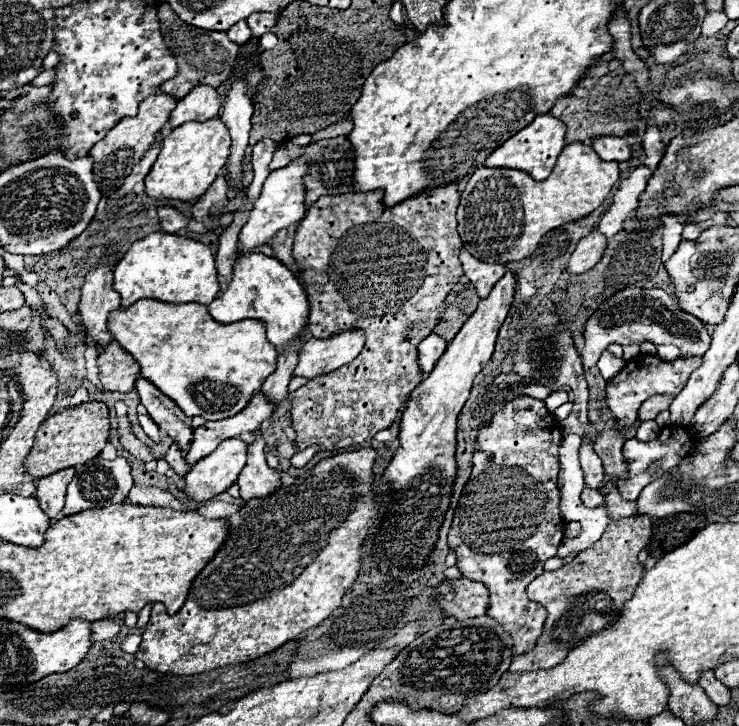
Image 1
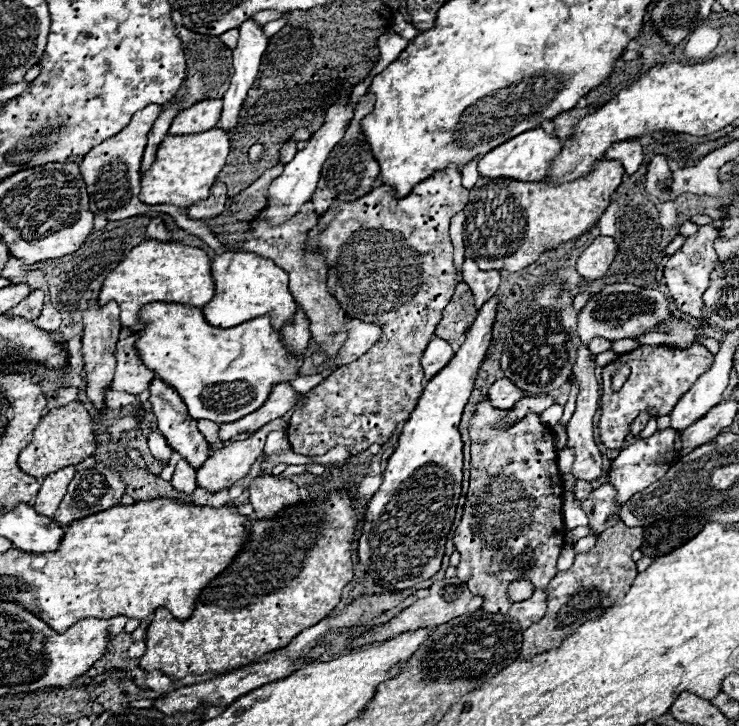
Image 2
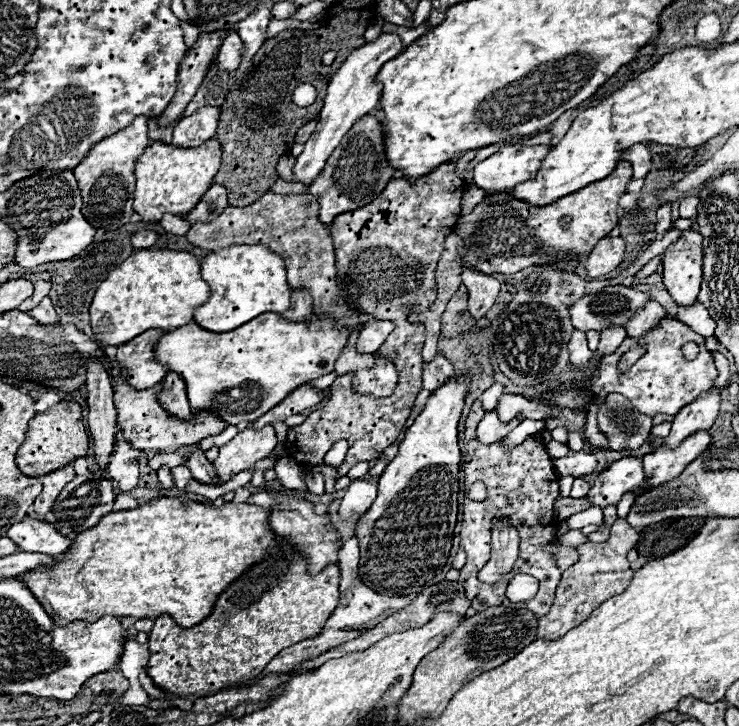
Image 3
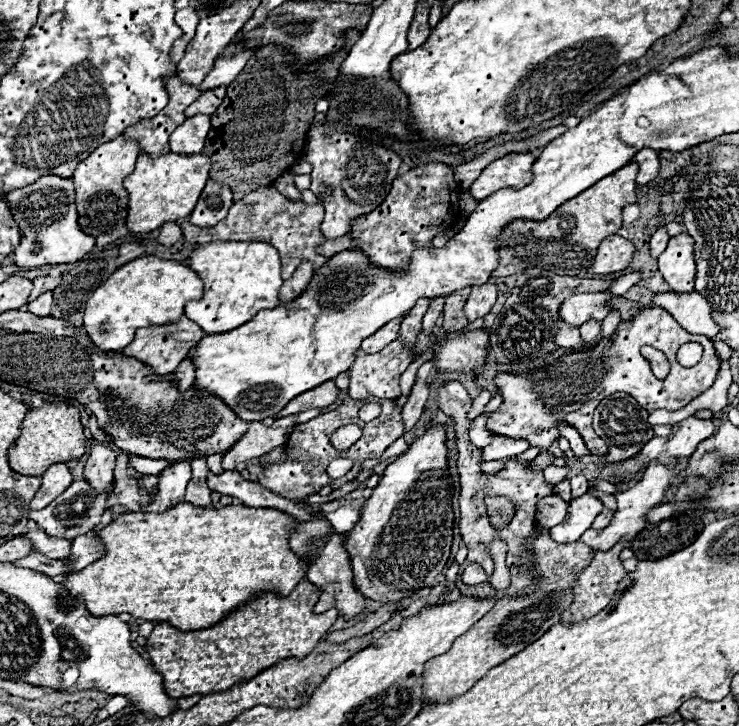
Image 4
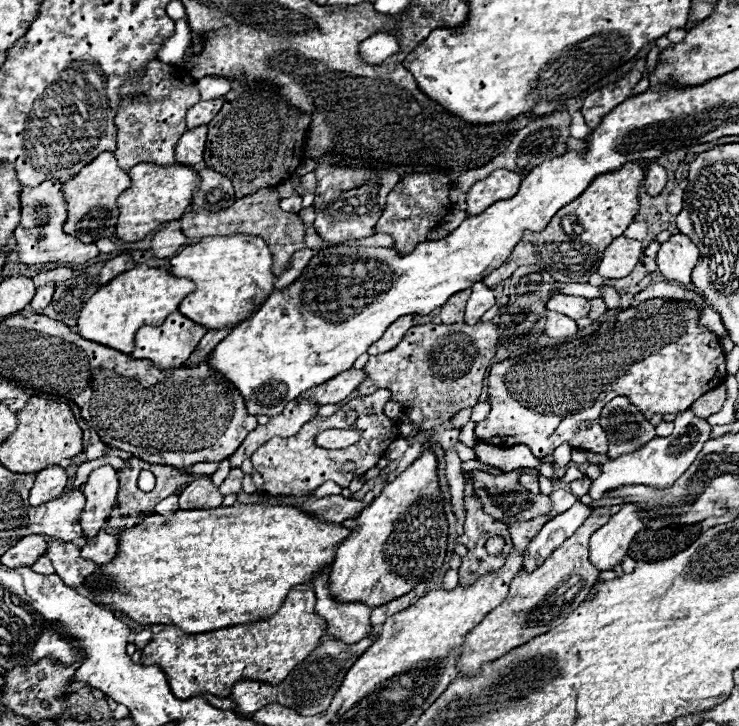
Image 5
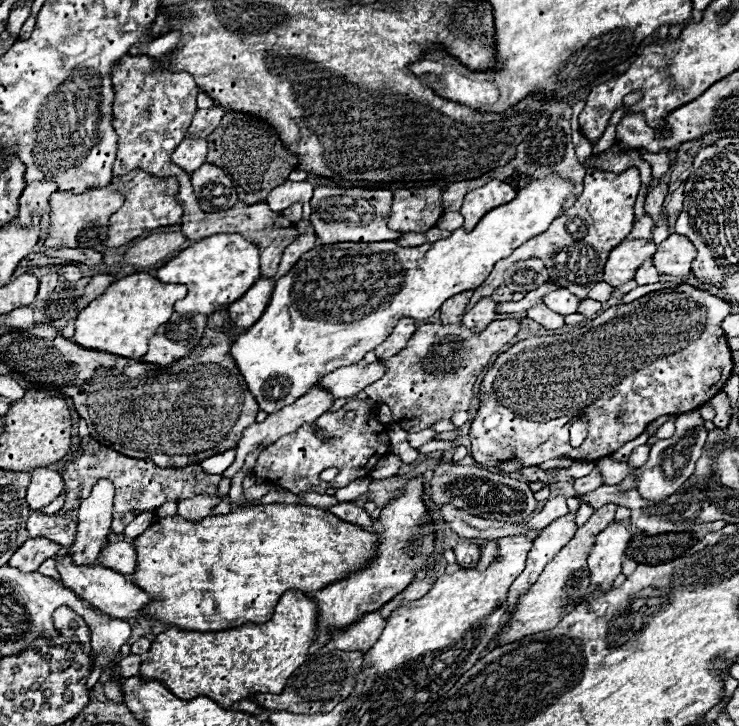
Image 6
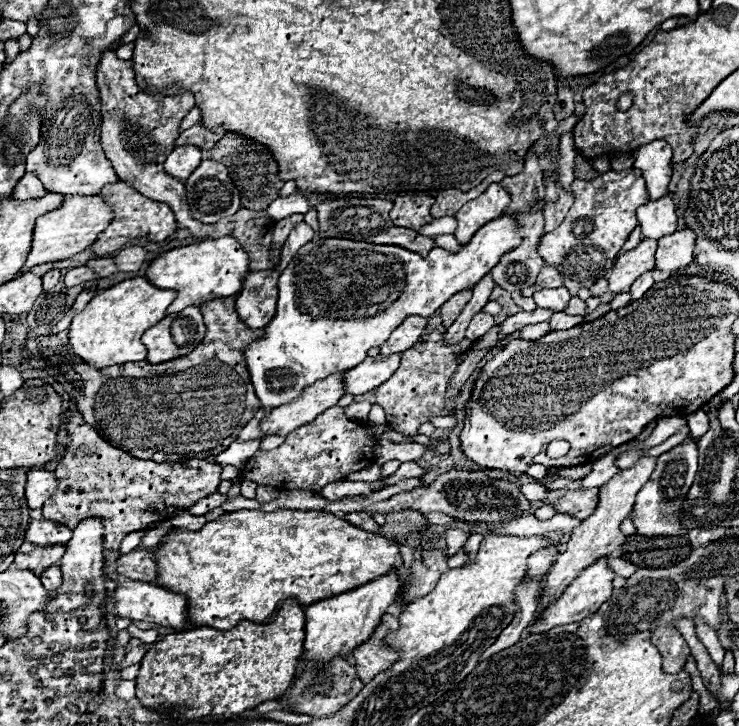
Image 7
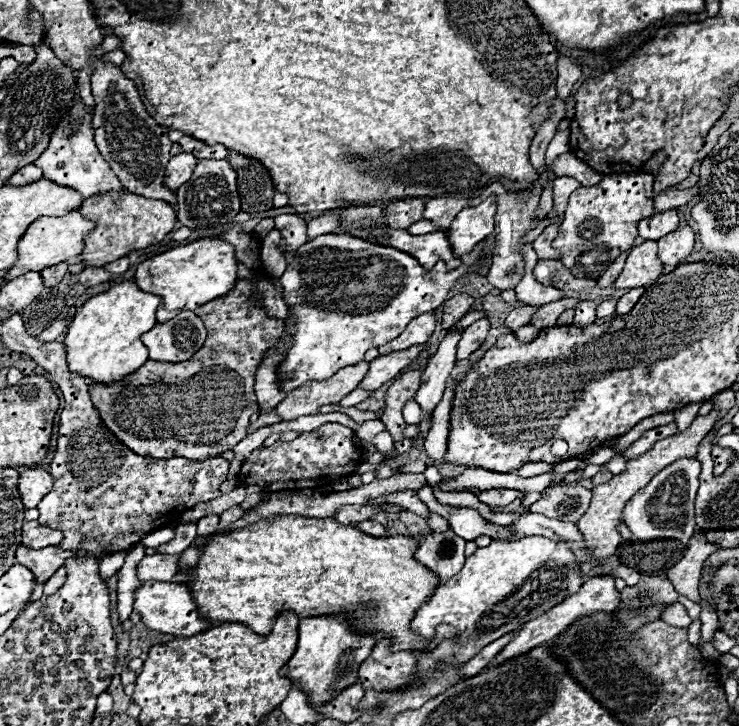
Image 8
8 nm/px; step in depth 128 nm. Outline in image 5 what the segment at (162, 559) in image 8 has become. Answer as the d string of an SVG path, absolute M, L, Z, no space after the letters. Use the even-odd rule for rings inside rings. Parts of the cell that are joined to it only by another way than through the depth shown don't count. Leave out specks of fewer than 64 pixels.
M100 530L92 540L84 538L84 546L82 546L82 554L84 560L90 560L94 564L106 564L116 556L116 536L106 534L104 530Z

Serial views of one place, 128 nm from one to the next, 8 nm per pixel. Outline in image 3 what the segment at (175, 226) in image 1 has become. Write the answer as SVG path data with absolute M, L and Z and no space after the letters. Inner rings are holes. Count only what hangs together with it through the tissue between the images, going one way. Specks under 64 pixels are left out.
M140 230L132 236L132 246L134 246L134 250L144 250L144 248L150 248L152 244L156 244L156 240L158 240L158 232Z

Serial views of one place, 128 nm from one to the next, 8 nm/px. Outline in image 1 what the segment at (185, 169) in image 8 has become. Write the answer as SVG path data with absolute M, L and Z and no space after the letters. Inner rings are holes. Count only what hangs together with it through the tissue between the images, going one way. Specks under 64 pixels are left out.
M196 86L192 88L192 92L188 92L188 96L184 96L172 116L170 116L170 126L176 128L184 122L204 122L204 120L210 120L210 118L216 118L220 114L220 98L218 98L218 92L216 88L212 86Z

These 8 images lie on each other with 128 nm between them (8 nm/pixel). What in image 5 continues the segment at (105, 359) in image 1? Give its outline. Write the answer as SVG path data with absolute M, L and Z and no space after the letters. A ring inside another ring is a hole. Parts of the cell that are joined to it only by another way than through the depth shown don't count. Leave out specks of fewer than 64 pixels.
M174 312L172 316L168 316L168 320L160 326L142 326L136 332L136 342L134 342L134 350L130 352L132 358L138 360L152 360L156 368L166 370L166 368L178 368L182 366L188 356L192 354L192 350L196 348L196 344L202 340L202 336L208 330L192 320L188 320L186 316L180 316L180 312Z

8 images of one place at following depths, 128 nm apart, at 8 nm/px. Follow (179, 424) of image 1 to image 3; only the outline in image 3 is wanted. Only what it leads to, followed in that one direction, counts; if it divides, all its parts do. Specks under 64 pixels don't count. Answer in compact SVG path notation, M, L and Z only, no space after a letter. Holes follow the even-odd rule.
M168 372L162 380L160 404L174 418L180 418L180 420L192 418L192 410L188 406L188 398L184 392L184 382L180 380L180 376L172 376L172 372ZM190 446L190 454L188 454L188 460L186 460L186 466L190 468L192 476L196 480L200 480L202 484L212 484L212 480L216 480L216 474L212 472L212 464L208 462L208 458L204 456L204 452L196 446Z

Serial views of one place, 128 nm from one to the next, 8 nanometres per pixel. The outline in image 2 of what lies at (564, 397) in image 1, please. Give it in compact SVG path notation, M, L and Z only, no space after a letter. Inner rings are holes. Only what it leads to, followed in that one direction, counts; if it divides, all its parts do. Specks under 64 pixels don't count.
M532 396L532 398L524 398L524 400L520 400L512 408L512 414L510 414L508 422L520 420L520 416L524 416L524 412L544 412L552 404L554 404L554 398L552 396Z

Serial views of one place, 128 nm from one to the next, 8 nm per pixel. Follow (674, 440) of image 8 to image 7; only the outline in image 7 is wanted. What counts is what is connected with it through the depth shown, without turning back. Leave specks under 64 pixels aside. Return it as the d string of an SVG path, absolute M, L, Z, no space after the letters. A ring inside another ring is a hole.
M640 458L632 468L628 470L620 470L610 482L606 482L600 488L600 504L594 510L592 516L588 516L578 528L574 528L566 550L562 554L558 554L558 560L552 564L550 572L546 574L546 588L544 588L544 596L540 596L538 600L538 610L536 610L536 618L550 606L554 604L564 590L568 588L568 584L572 584L572 580L588 566L592 564L592 560L600 558L600 556L610 556L616 552L618 546L624 544L626 536L620 532L620 522L630 514L632 506L634 506L634 498L636 492L648 482L648 476L652 474L652 468L656 464L656 458Z

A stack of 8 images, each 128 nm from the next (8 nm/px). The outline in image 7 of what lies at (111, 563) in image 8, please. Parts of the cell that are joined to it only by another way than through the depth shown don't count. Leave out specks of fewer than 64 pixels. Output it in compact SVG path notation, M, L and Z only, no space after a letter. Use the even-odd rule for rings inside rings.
M136 530L136 532L130 532L130 534L122 540L122 544L120 544L120 552L128 552L128 548L136 548L136 546L142 542L144 534L146 534L146 530Z

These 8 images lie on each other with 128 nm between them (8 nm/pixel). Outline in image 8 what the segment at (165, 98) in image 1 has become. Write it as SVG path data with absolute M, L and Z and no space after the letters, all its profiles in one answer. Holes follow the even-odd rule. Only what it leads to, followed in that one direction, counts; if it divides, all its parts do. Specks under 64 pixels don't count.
M76 208L72 212L68 212L66 216L44 216L38 218L30 224L30 228L26 230L26 234L22 236L20 244L18 244L18 262L14 264L14 268L8 272L6 282L34 270L40 272L52 264L60 264L66 262L72 256L78 256L84 248L84 238L96 228L96 222L84 218L82 208Z

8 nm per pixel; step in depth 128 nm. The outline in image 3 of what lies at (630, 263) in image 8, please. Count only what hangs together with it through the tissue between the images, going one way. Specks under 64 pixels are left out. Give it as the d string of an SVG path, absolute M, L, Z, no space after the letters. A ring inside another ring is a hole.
M602 238L594 250L588 256L588 264L586 264L586 274L590 278L600 278L612 270L618 268L618 264L622 262L626 244L622 238Z

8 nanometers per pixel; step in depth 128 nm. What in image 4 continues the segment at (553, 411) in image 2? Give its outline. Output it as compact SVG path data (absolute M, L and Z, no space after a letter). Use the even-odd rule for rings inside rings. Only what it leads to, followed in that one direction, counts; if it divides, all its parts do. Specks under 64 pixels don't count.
M496 436L486 448L482 448L482 458L484 460L504 460L504 458L518 456L528 448L530 448L530 444L524 438Z

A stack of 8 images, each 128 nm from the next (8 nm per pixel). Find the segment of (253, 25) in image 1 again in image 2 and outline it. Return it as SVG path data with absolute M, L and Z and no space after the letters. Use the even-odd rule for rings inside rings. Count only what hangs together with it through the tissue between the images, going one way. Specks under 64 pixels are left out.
M263 10L252 16L252 20L254 20L258 26L264 26L268 22L279 19L280 14L282 14L282 12L276 12L276 10Z

